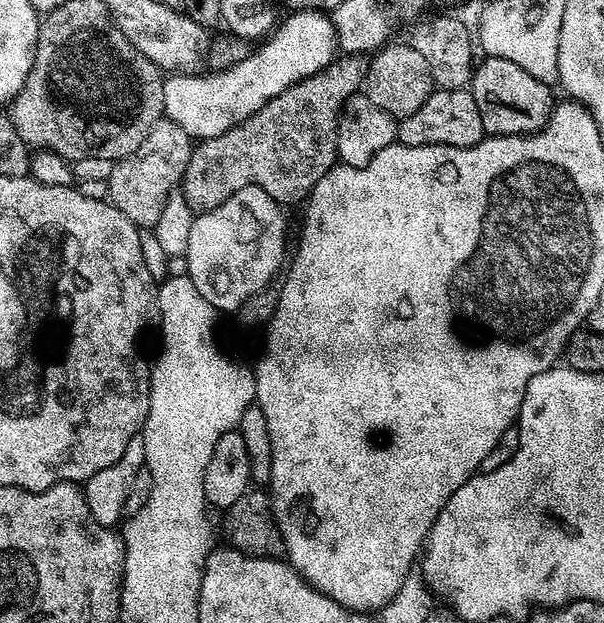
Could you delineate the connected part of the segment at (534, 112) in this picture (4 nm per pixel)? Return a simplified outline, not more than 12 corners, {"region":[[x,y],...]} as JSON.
{"region":[[485,56],[471,91],[490,136],[539,131],[550,85]]}

